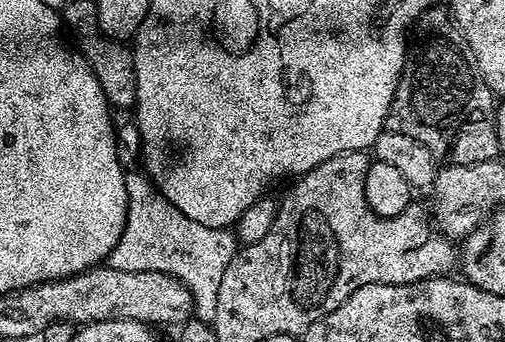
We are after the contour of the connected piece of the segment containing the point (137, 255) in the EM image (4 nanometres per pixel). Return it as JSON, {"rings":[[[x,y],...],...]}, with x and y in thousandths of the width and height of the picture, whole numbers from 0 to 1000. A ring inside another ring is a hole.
{"rings":[[[255,500],[251,561],[251,637],[248,675],[232,699],[232,722],[212,749],[210,772],[232,792],[299,792],[349,810],[378,857],[386,889],[382,915],[402,939],[424,942],[430,909],[430,848],[446,781],[469,737],[467,684],[455,667],[406,664],[358,629],[358,617],[317,570],[299,538],[299,520],[275,500]]]}

